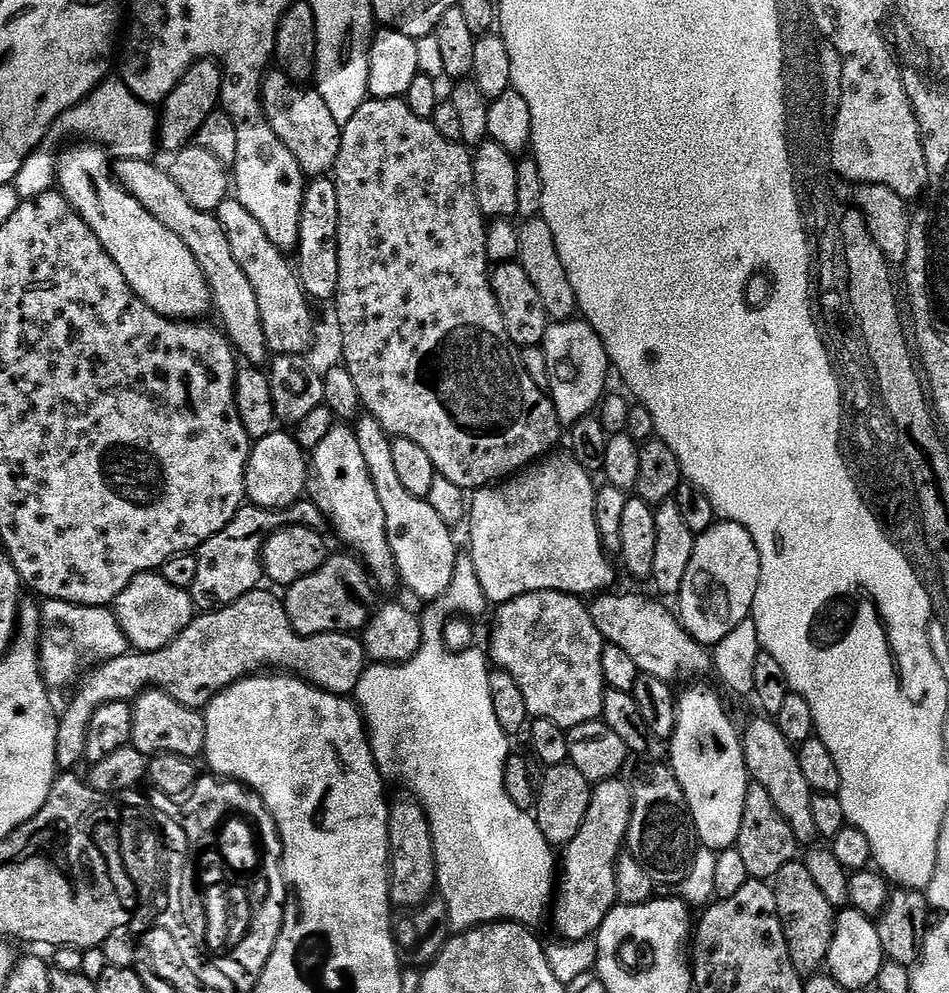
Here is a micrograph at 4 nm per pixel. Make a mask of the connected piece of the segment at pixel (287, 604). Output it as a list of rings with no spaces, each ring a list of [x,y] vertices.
[[[340,550],[337,556],[336,553],[329,555],[324,564],[314,570],[314,574],[298,578],[298,582],[287,585],[285,592],[288,593],[282,596],[284,609],[290,618],[290,626],[294,626],[299,636],[331,632],[359,633],[372,619],[377,603],[374,581],[368,569],[355,555],[344,550]]]

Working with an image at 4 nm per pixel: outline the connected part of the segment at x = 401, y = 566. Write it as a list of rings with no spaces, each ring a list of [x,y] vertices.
[[[364,414],[355,421],[354,431],[358,438],[358,446],[362,450],[362,458],[366,458],[366,470],[370,470],[370,482],[374,482],[374,490],[378,490],[378,502],[382,502],[382,514],[386,516],[386,538],[390,542],[390,550],[394,554],[396,563],[396,575],[401,585],[405,584],[418,599],[423,602],[431,602],[444,597],[450,586],[450,578],[454,578],[454,562],[458,555],[456,544],[452,541],[453,529],[438,514],[427,500],[418,498],[402,486],[398,479],[398,473],[394,467],[394,461],[390,446],[393,437],[372,416]]]

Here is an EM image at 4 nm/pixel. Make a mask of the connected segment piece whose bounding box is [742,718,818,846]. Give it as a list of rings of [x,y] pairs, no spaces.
[[[761,719],[752,720],[745,728],[742,728],[744,761],[748,767],[748,775],[770,794],[771,801],[777,806],[779,813],[786,820],[786,825],[793,830],[799,843],[804,846],[811,845],[818,836],[811,814],[811,800],[814,793],[810,783],[806,782],[805,775],[802,774],[799,754],[784,737],[782,730],[778,730],[775,719]]]

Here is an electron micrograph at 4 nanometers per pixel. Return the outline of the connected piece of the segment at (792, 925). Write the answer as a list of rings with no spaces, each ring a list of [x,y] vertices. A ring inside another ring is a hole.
[[[795,860],[780,869],[772,885],[791,964],[801,976],[813,975],[827,961],[836,910],[823,897],[822,890],[815,885],[803,861]]]

